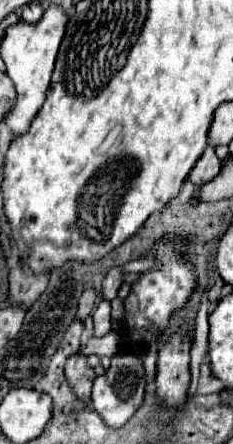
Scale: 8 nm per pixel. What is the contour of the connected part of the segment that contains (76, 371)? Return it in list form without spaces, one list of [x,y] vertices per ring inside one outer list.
[[[80,351],[74,353],[74,355],[66,361],[66,379],[68,379],[70,387],[74,389],[74,393],[76,393],[80,399],[90,401],[90,389],[92,389],[94,377],[96,377],[94,369],[88,365],[86,355],[82,355]]]

